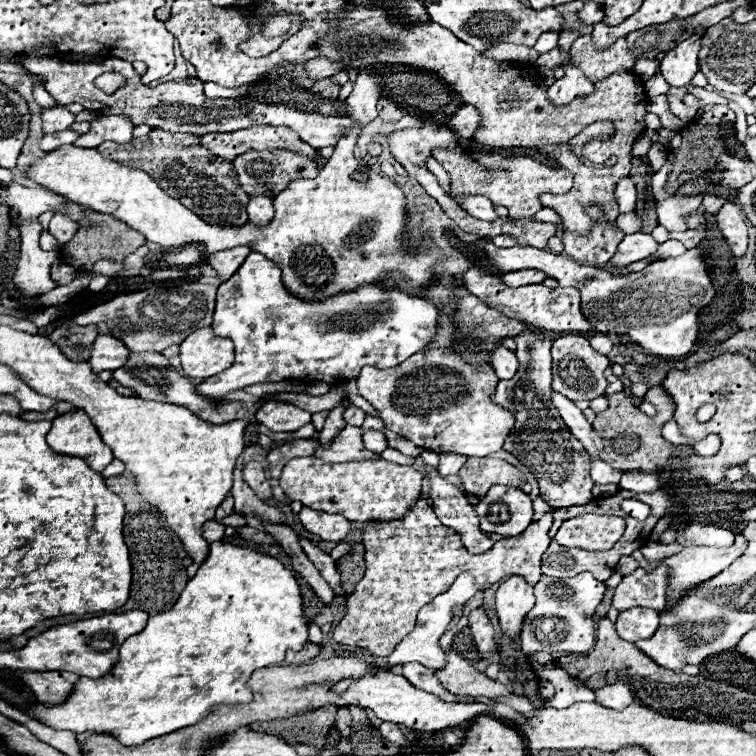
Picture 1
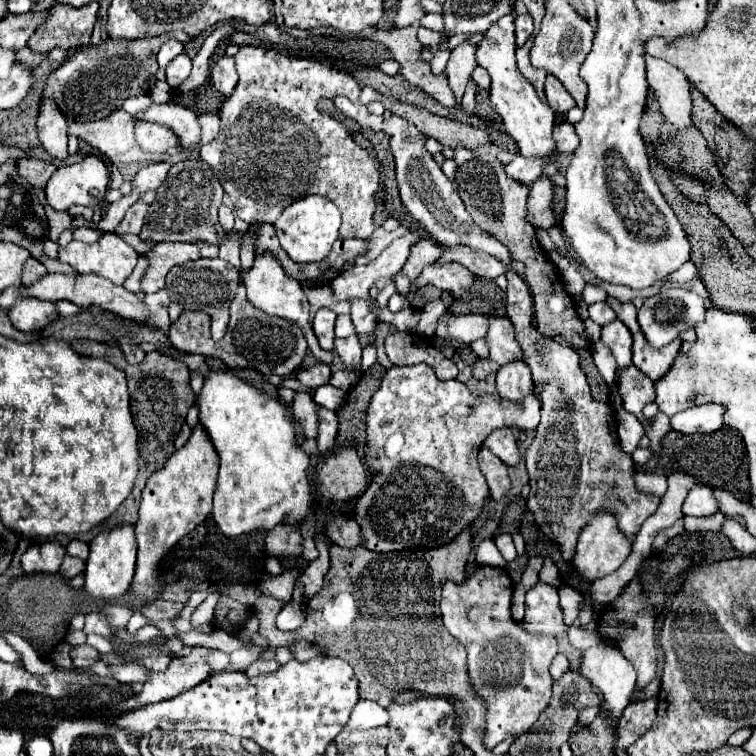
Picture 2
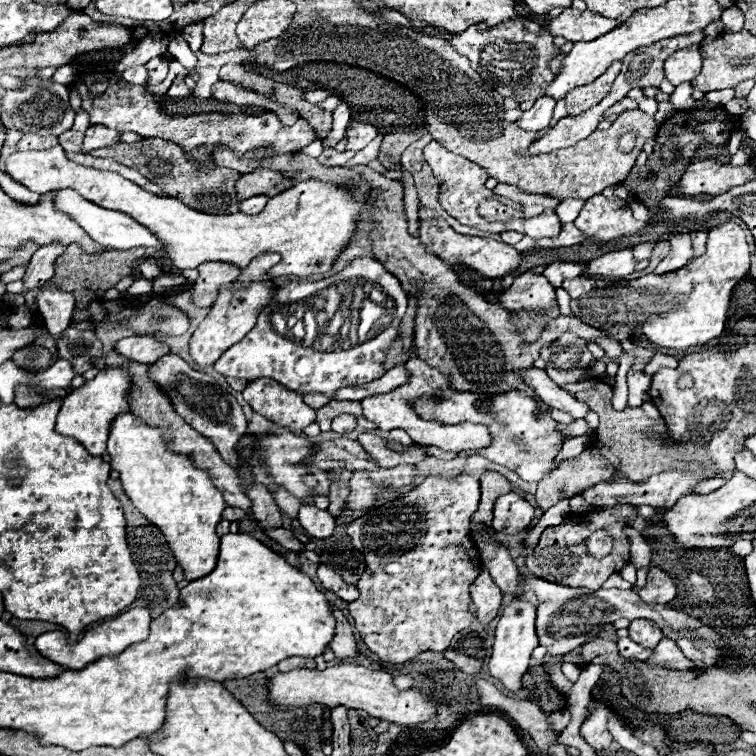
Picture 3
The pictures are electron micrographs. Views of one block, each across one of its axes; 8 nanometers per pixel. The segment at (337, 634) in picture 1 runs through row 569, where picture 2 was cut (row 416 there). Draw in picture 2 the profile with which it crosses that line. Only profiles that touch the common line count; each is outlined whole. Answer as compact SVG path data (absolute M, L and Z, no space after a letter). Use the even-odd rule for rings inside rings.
M426 364L390 368L366 410L368 436L364 458L372 474L372 482L360 496L354 510L354 520L364 536L364 546L376 552L394 552L448 544L452 538L456 538L456 534L462 532L464 526L476 520L484 498L488 496L486 480L478 468L478 450L484 438L504 427L534 430L538 422L540 402L532 392L524 396L520 404L512 404L512 400L492 394L474 396L458 380L440 382L434 370Z

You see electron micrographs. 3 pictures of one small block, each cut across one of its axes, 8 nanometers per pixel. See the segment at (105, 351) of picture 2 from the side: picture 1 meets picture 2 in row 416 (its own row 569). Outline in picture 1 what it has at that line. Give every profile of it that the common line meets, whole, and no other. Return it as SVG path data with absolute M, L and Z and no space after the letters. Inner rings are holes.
M112 476L106 478L106 484L126 504L124 538L132 558L132 588L130 588L130 598L122 606L122 610L144 610L150 616L160 614L176 604L180 592L188 582L186 568L182 566L182 560L186 556L184 546L178 540L178 536L168 528L164 516L160 516L160 512L156 512L152 504L140 498L134 482L130 482L124 476Z

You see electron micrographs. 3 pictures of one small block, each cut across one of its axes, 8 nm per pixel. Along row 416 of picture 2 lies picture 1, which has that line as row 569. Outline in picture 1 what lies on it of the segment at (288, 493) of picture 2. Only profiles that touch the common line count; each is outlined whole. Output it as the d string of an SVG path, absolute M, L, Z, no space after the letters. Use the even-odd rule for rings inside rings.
M212 542L208 558L186 584L172 610L150 616L148 626L122 644L118 662L106 676L96 680L80 678L62 704L50 706L36 702L20 710L54 730L110 734L124 746L140 746L152 738L196 724L216 704L248 704L252 694L246 690L246 682L252 672L282 662L288 650L300 650L306 642L308 622L304 618L300 586L294 572L264 552Z

